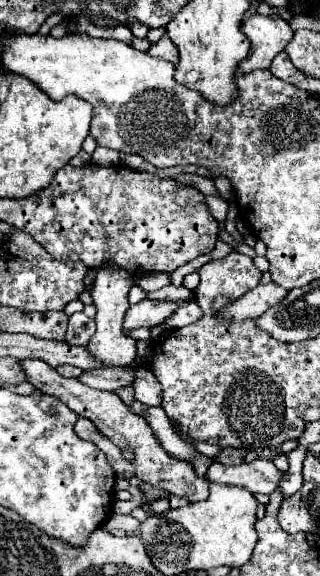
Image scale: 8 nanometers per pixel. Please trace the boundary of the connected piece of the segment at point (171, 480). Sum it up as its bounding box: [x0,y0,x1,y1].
[20,360,210,502]

